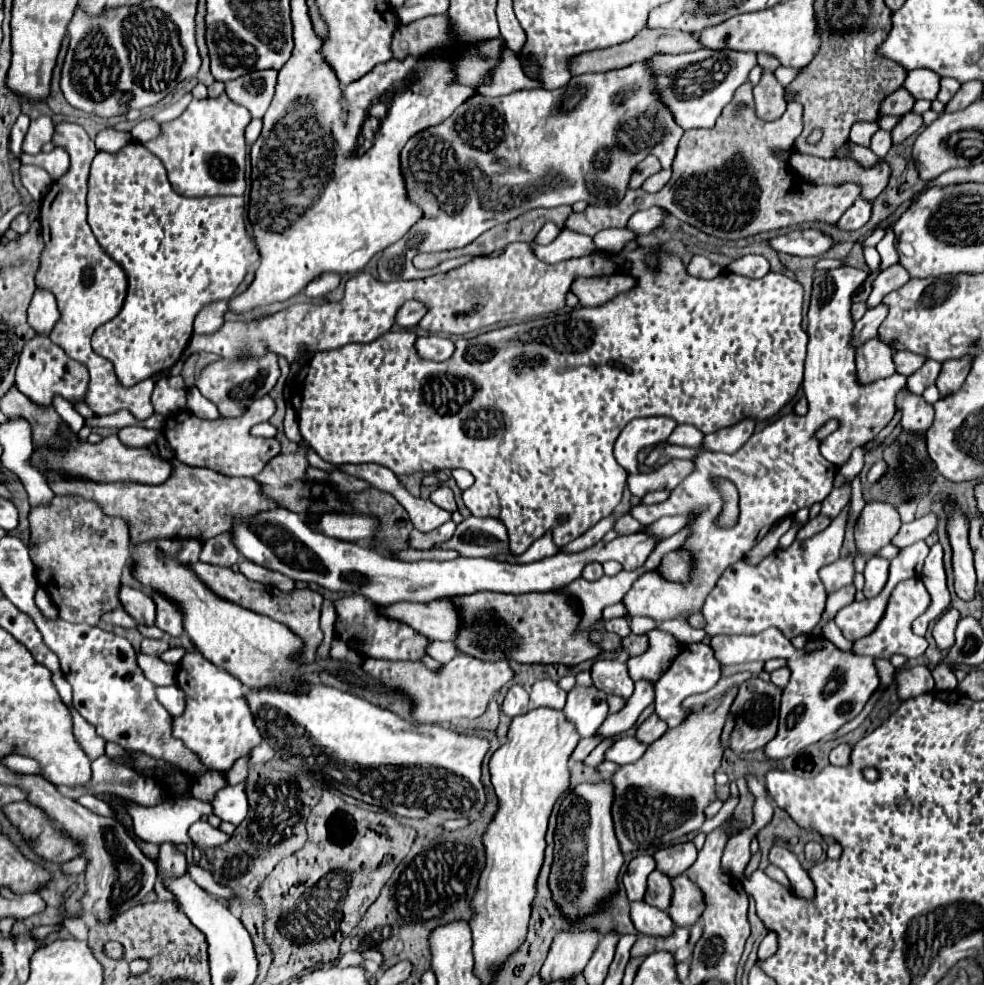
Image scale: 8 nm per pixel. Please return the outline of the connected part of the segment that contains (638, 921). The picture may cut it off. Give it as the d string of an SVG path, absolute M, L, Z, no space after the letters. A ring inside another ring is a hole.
M644 901L630 903L630 919L642 935L670 935L674 923L666 911L660 911Z

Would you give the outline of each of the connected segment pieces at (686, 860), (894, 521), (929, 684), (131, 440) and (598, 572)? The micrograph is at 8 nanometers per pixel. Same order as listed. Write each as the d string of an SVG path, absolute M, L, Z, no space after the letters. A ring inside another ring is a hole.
M678 843L678 845L670 845L664 849L658 849L654 853L656 859L656 869L662 871L668 877L676 877L682 875L698 857L698 849L696 845L690 843Z
M866 503L856 527L854 541L858 553L874 557L900 529L900 515L888 503Z
M926 665L904 669L896 675L896 679L898 679L900 699L910 699L910 697L918 697L934 691L934 679Z
M122 427L118 431L118 439L128 445L128 447L150 447L158 441L158 431L154 429L146 429L146 427Z
M592 561L592 563L588 563L582 571L582 577L586 579L586 581L596 581L600 579L604 575L604 571L602 571L602 563L598 563L598 561Z

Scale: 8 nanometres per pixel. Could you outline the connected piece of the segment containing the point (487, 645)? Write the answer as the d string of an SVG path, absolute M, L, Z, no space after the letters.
M480 591L474 595L458 597L456 603L462 607L464 627L456 639L460 653L474 655L480 659L514 659L518 663L562 663L576 665L586 659L592 659L600 653L590 641L588 633L572 635L580 623L580 613L576 607L566 603L566 595L550 593L524 593L524 595L506 595Z

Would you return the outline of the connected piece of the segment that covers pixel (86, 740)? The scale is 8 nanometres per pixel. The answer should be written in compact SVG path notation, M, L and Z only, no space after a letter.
M68 707L70 715L72 715L72 723L74 723L74 733L78 735L78 745L82 747L82 751L86 751L86 757L90 757L92 761L96 761L100 755L104 755L104 739L100 735L96 735L96 729L86 723L78 711L74 707Z

